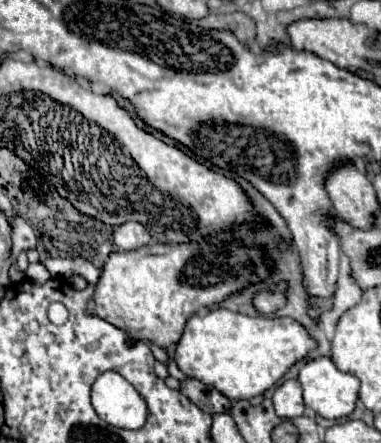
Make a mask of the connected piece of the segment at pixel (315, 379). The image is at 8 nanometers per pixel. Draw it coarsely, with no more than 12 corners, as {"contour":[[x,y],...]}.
{"contour":[[330,358],[304,364],[304,402],[340,420],[358,402],[360,380]]}

